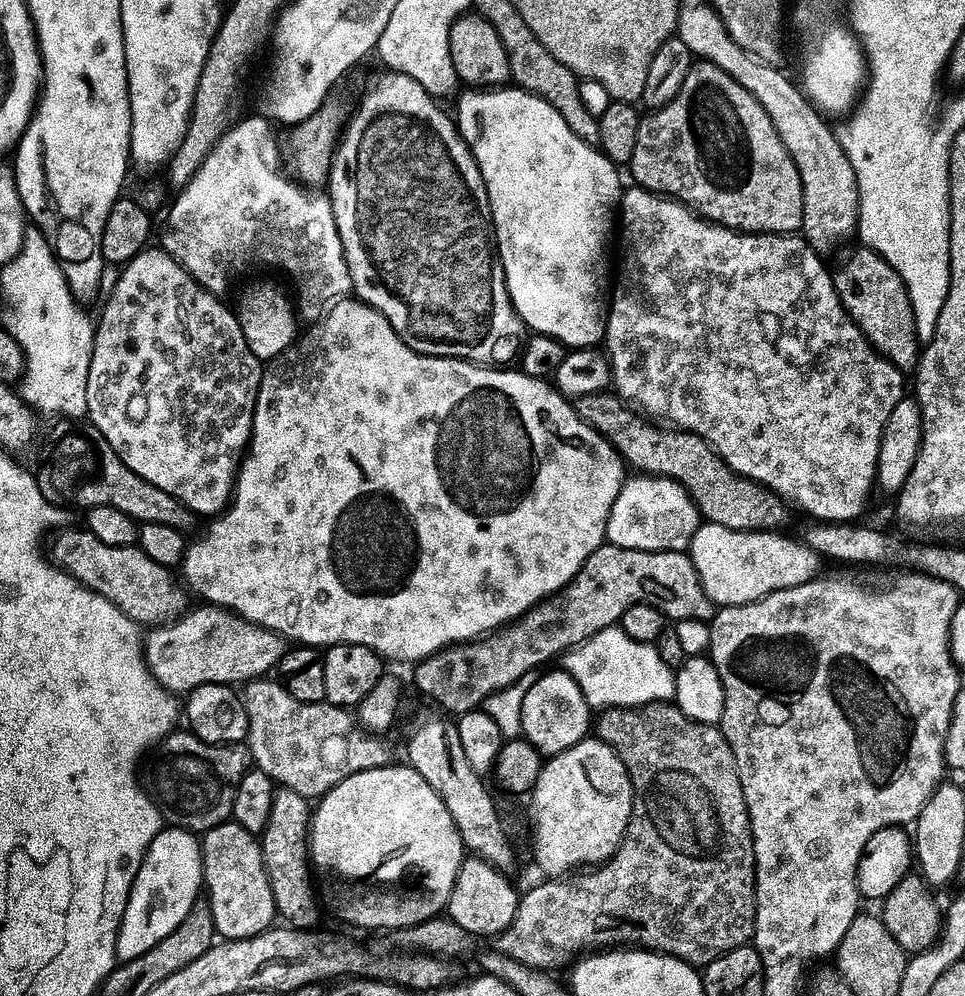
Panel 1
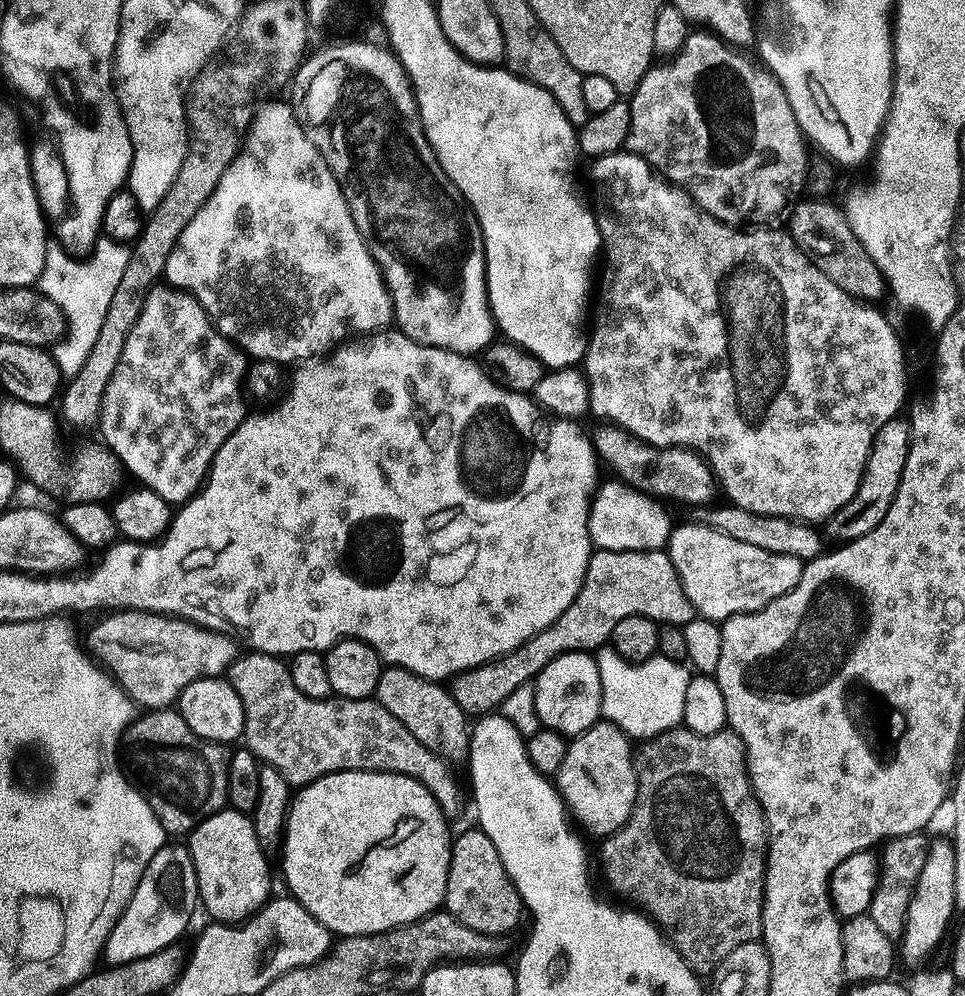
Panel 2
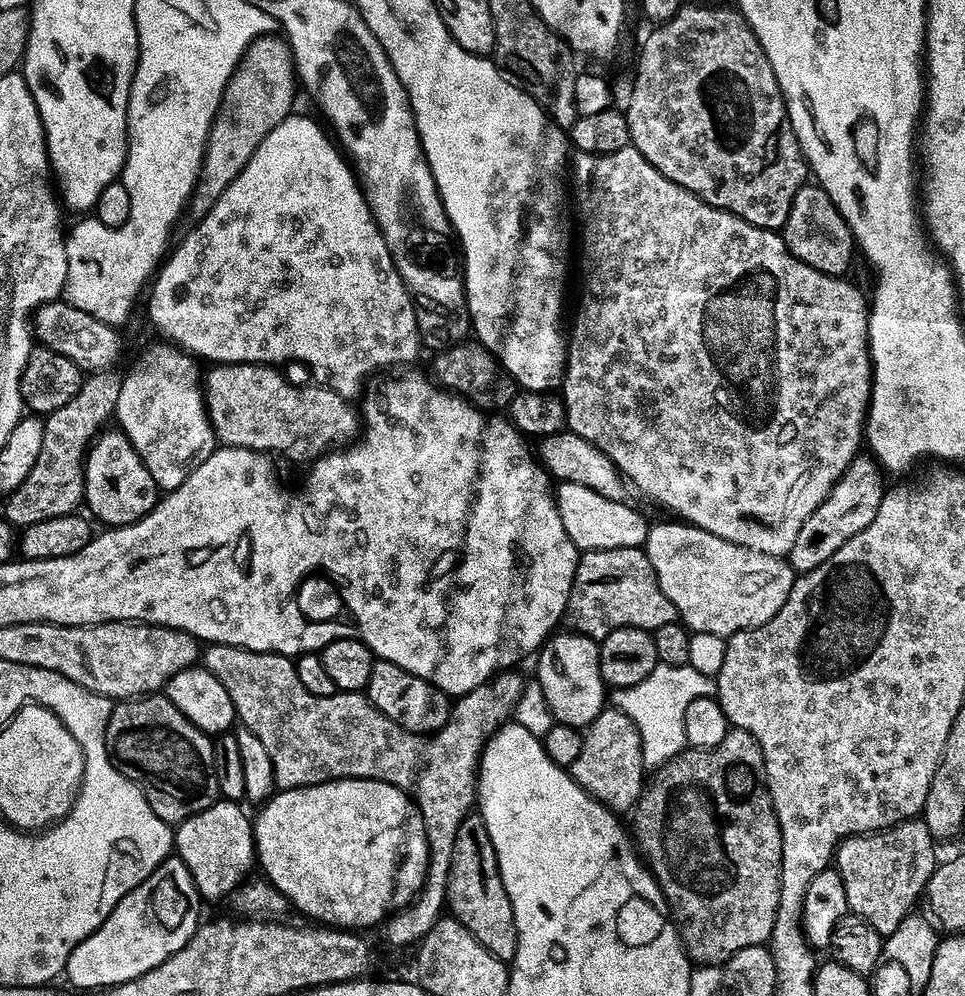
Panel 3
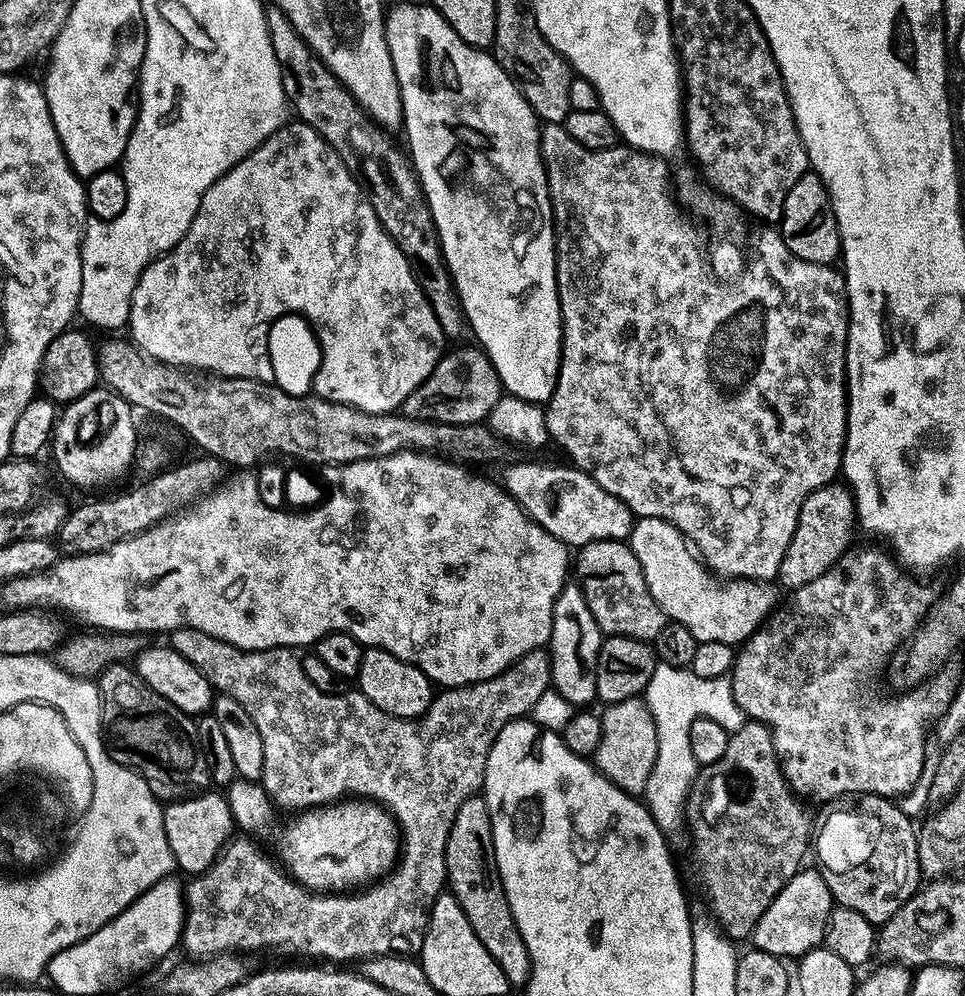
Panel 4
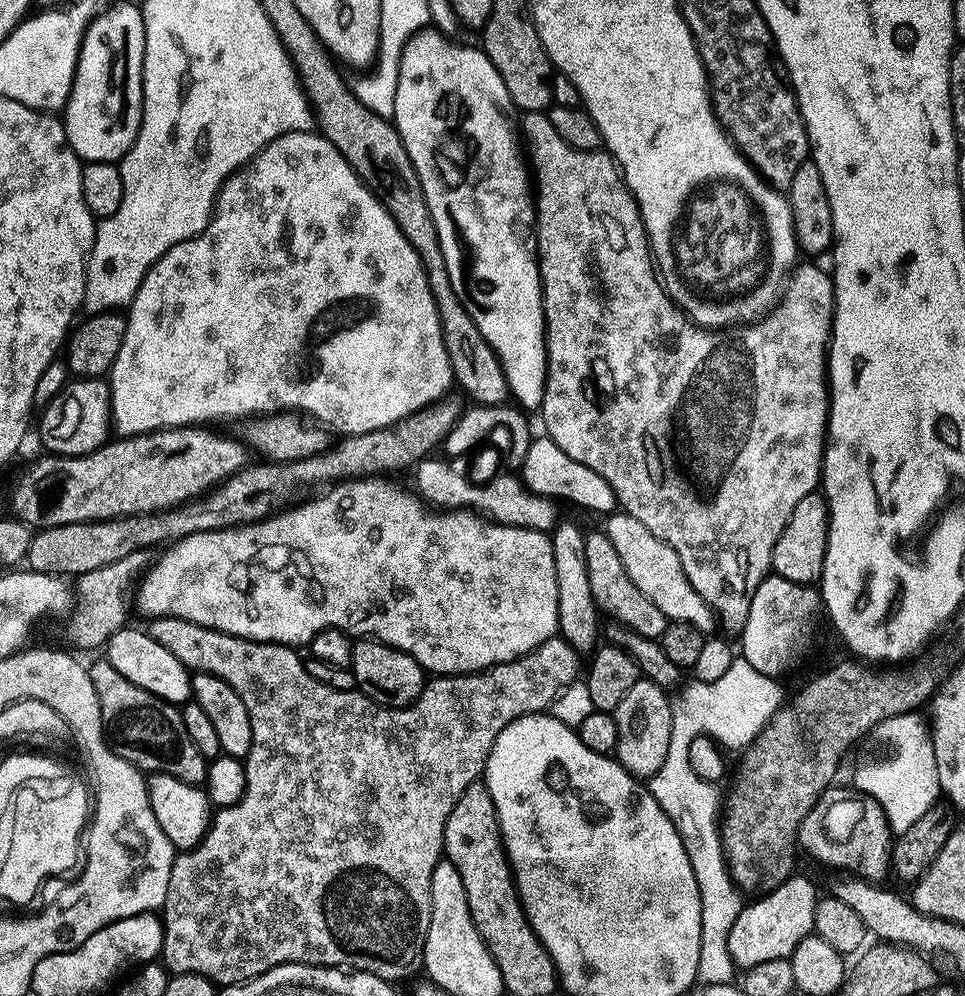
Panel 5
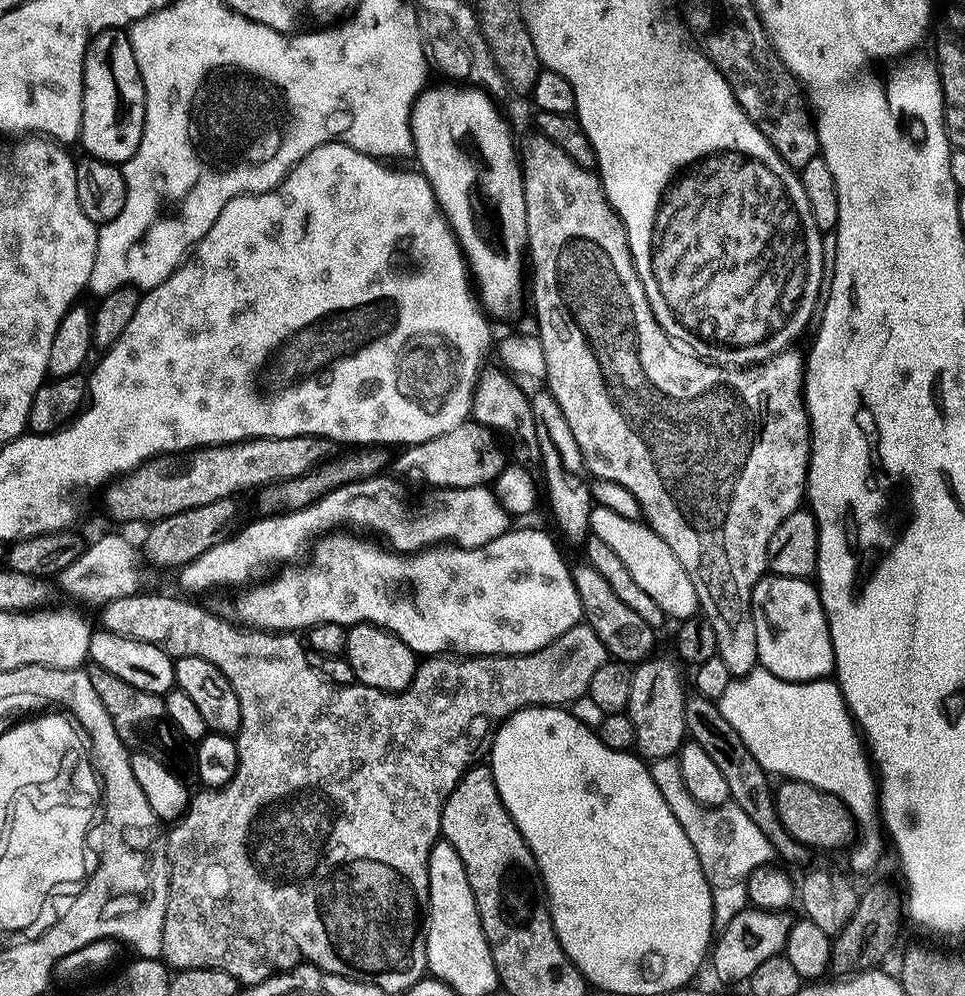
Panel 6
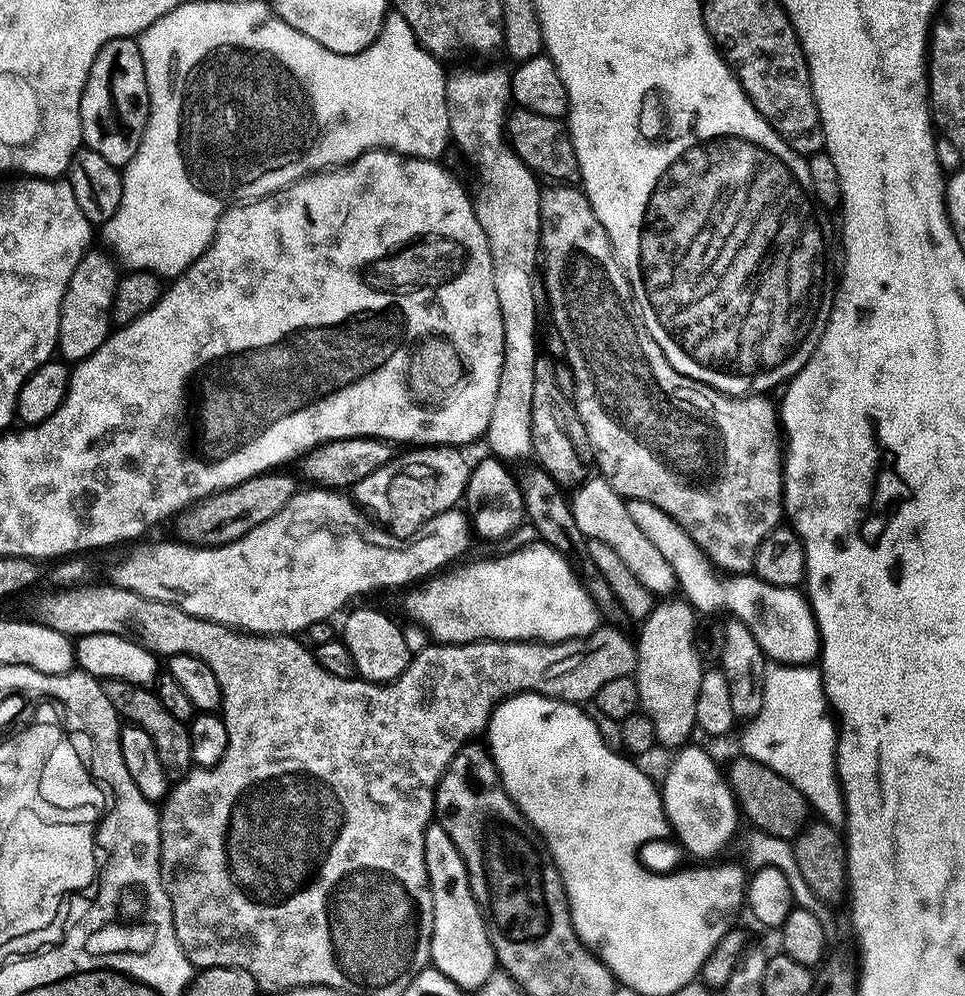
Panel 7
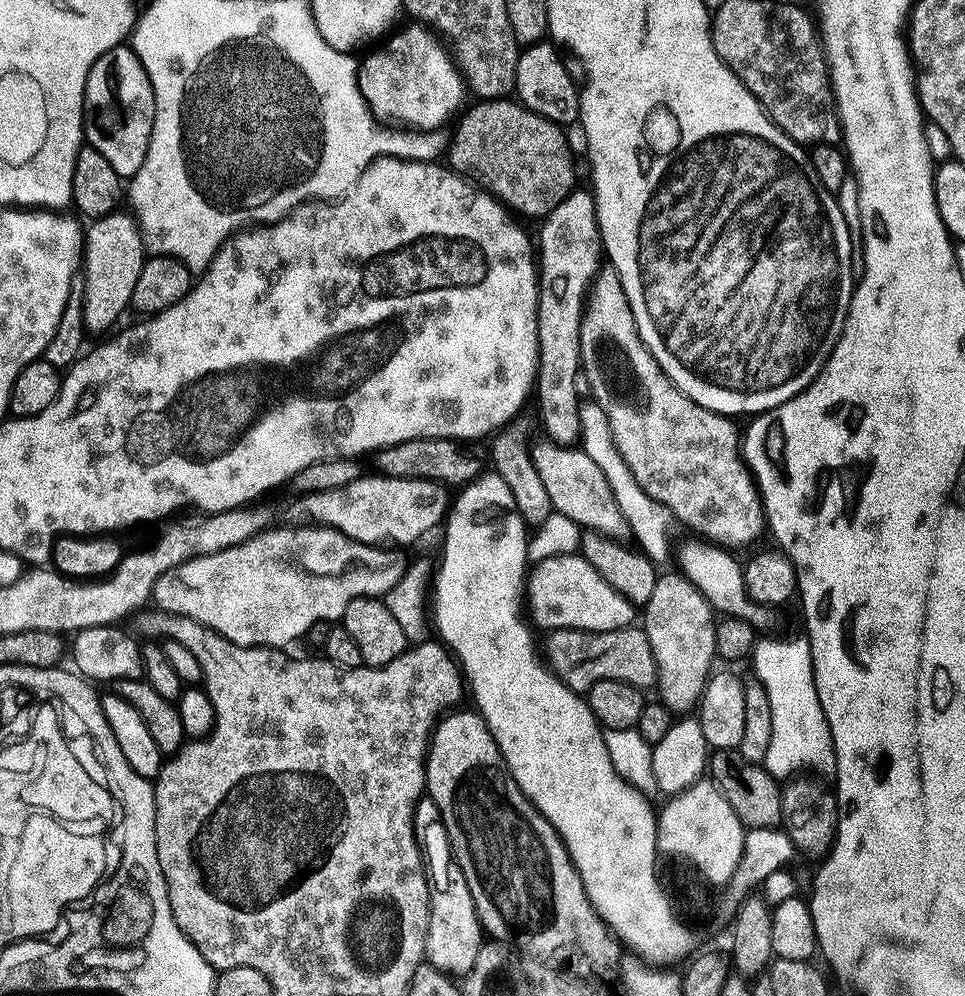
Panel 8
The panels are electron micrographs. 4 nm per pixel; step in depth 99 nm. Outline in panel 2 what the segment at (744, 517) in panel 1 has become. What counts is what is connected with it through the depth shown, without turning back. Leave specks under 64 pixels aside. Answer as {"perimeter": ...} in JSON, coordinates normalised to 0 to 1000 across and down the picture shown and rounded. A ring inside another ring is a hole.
{"perimeter":[[[622,428],[622,431],[619,432],[618,438],[616,434],[616,445],[618,447],[618,456],[619,459],[628,467],[630,465],[630,470],[634,474],[638,474],[638,478],[642,482],[648,482],[650,489],[657,494],[664,494],[666,498],[674,498],[679,500],[684,504],[692,504],[688,502],[702,502],[705,506],[717,506],[716,508],[734,508],[739,505],[738,497],[741,494],[744,494],[744,483],[741,478],[738,477],[738,472],[735,470],[734,465],[723,454],[716,453],[711,450],[679,450],[676,446],[666,446],[663,442],[659,442],[652,434],[646,434],[645,431],[637,428]]]}

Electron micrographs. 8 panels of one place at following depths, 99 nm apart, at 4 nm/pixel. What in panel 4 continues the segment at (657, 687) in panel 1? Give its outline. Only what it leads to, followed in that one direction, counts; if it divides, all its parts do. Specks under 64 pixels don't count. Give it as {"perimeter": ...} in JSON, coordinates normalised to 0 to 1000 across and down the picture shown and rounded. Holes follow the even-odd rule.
{"perimeter":[[[688,667],[681,668],[667,704],[682,729],[683,759],[665,801],[679,821],[679,827],[693,843],[693,850],[705,857],[715,849],[712,809],[716,794],[725,779],[725,768],[719,761],[715,748],[716,730],[722,723],[734,720],[758,737],[771,731],[775,722],[761,701],[760,687],[755,680],[732,682],[716,672]]]}

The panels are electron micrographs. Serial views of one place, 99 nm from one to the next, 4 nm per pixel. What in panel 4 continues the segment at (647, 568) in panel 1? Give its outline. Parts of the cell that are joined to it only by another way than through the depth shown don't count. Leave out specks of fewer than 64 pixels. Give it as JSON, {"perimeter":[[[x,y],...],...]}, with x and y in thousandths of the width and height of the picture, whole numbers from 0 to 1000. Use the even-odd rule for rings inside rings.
{"perimeter":[[[618,542],[611,548],[600,551],[601,563],[596,563],[595,574],[602,578],[605,599],[609,605],[611,616],[622,630],[627,640],[648,639],[658,643],[678,645],[686,633],[694,626],[691,616],[682,608],[681,602],[674,596],[669,587],[669,576],[665,572],[665,564],[661,562],[650,545],[640,542]]]}

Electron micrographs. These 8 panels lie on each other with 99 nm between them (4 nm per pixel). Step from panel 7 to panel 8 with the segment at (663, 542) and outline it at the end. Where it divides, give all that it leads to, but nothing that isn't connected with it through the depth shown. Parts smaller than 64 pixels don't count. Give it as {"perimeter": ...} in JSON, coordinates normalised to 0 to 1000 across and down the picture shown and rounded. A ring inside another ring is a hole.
{"perimeter":[[[722,542],[723,544],[713,544],[703,552],[703,562],[705,558],[704,571],[713,582],[719,584],[724,590],[724,594],[733,600],[739,611],[743,615],[760,622],[772,622],[781,628],[784,633],[792,633],[800,627],[801,615],[792,610],[789,606],[783,606],[775,598],[772,590],[770,567],[759,559],[755,553],[737,545]]]}

